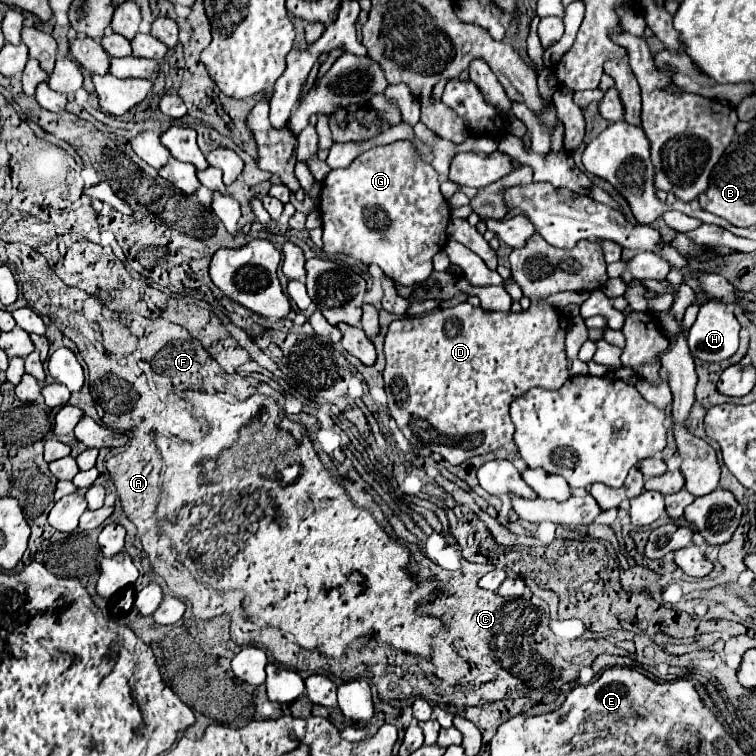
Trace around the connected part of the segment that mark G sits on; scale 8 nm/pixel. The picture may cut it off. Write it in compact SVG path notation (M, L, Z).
M409 140L375 146L357 156L351 166L331 170L321 188L319 212L323 220L323 252L343 254L365 266L377 264L389 278L403 286L415 286L429 280L433 270L433 256L447 244L447 224L451 208L439 190L439 174L425 162Z

